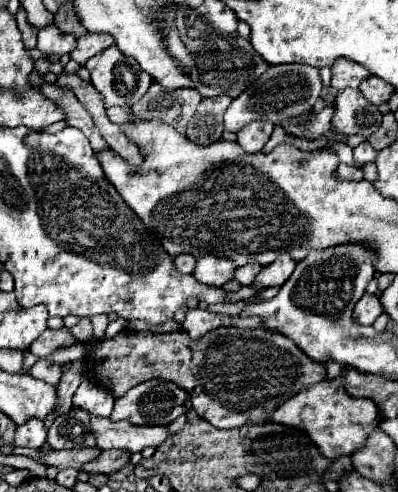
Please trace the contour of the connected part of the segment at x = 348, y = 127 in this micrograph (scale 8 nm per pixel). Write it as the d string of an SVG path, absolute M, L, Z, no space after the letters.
M344 89L334 101L334 133L370 137L382 123L382 113L358 89Z

